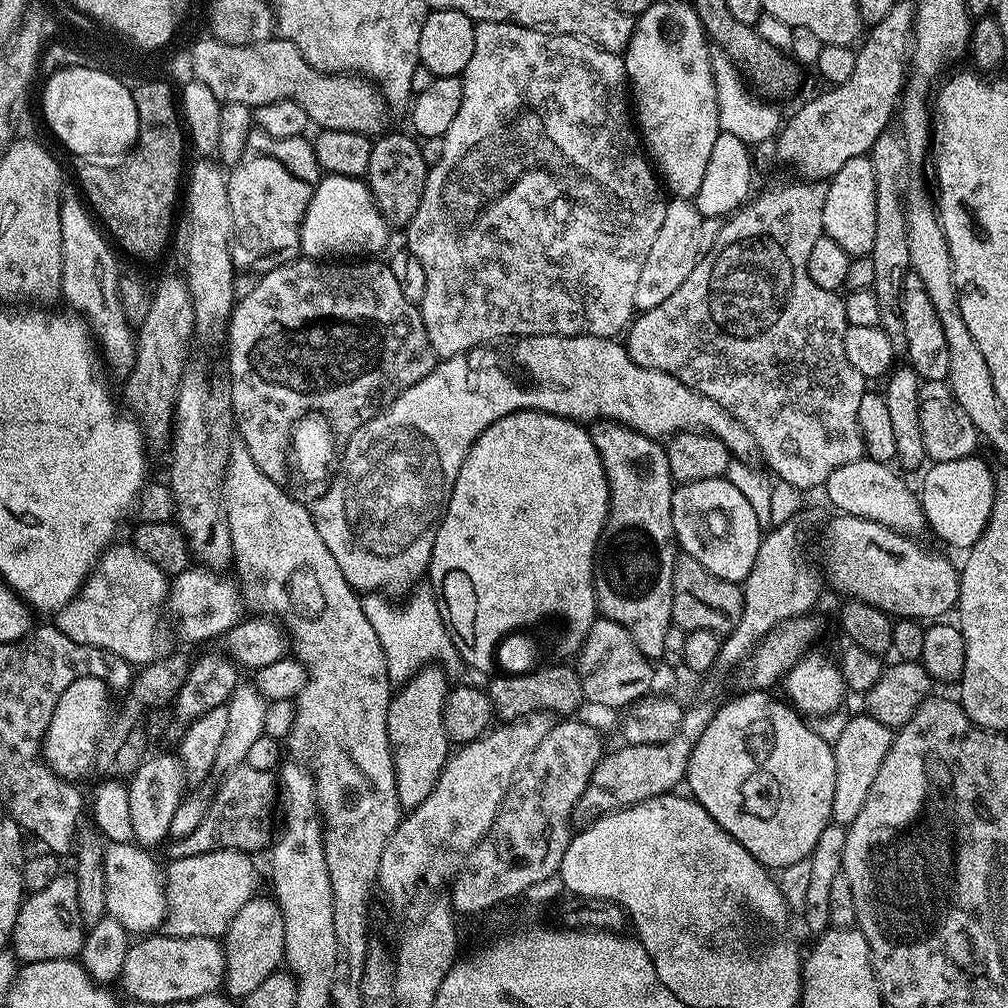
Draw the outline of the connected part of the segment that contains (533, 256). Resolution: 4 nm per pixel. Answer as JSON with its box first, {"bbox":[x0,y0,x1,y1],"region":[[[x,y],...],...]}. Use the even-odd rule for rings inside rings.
{"bbox":[406,22,702,357],"region":[[[506,22],[477,23],[474,54],[470,54],[470,62],[466,62],[466,70],[462,73],[462,106],[458,106],[458,115],[454,117],[454,122],[450,122],[450,130],[446,130],[443,140],[442,158],[429,167],[422,202],[418,202],[418,210],[406,229],[407,251],[412,252],[418,262],[422,262],[422,271],[426,273],[426,294],[422,294],[418,307],[430,346],[437,357],[462,356],[471,353],[471,348],[479,344],[488,344],[503,336],[616,338],[632,323],[635,312],[643,314],[662,306],[662,302],[672,300],[682,282],[690,278],[702,252],[698,242],[702,217],[692,200],[672,198],[668,205],[664,205],[665,193],[661,181],[634,127],[634,116],[630,111],[630,85],[623,55],[602,50],[589,40],[579,40],[576,36],[543,32]]]}

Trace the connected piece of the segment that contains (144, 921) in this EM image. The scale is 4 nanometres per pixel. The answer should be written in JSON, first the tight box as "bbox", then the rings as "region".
{"bbox":[104,842,168,934],"region":[[[135,842],[109,843],[104,850],[104,878],[106,880],[105,913],[122,922],[129,934],[152,934],[168,915],[166,880],[162,868],[152,861],[153,853]]]}

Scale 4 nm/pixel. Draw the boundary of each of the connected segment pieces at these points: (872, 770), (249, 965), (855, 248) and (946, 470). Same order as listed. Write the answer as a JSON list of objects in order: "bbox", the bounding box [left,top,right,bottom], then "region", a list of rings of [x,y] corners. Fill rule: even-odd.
[{"bbox":[832,714,893,825],"region":[[[867,714],[849,715],[841,736],[834,743],[834,806],[832,820],[837,824],[849,825],[858,818],[862,806],[866,806],[866,794],[874,786],[874,777],[892,745],[893,729],[882,726],[878,718]]]},{"bbox":[223,895,284,998],"region":[[[257,895],[238,914],[225,930],[223,991],[232,998],[243,998],[254,991],[261,982],[266,982],[284,964],[284,918],[275,899]]]},{"bbox":[822,155,874,258],"region":[[[871,155],[850,158],[842,170],[827,181],[826,206],[822,206],[824,235],[829,236],[850,258],[869,256],[874,250],[874,166]]]},{"bbox":[918,456,996,548],"region":[[[967,456],[954,462],[932,464],[923,476],[924,485],[918,488],[918,495],[930,532],[932,528],[933,534],[952,548],[972,548],[986,530],[986,522],[994,506],[996,478],[993,469],[988,469],[980,458]]]}]

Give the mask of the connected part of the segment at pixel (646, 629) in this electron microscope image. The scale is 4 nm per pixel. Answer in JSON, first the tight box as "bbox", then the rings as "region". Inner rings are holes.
{"bbox":[590,420,678,658],"region":[[[594,420],[591,421],[590,431],[592,441],[602,458],[602,466],[606,470],[606,482],[608,483],[608,517],[604,523],[604,529],[600,535],[600,540],[596,543],[596,561],[592,564],[592,585],[596,591],[596,606],[599,615],[605,620],[618,622],[623,628],[631,631],[632,637],[636,640],[638,650],[649,658],[660,658],[663,650],[663,642],[672,623],[672,575],[674,565],[678,555],[678,545],[676,543],[676,531],[672,525],[672,490],[674,481],[670,474],[670,462],[668,461],[667,447],[659,439],[647,436],[641,432],[636,432],[633,428],[625,428],[617,420]]]}

